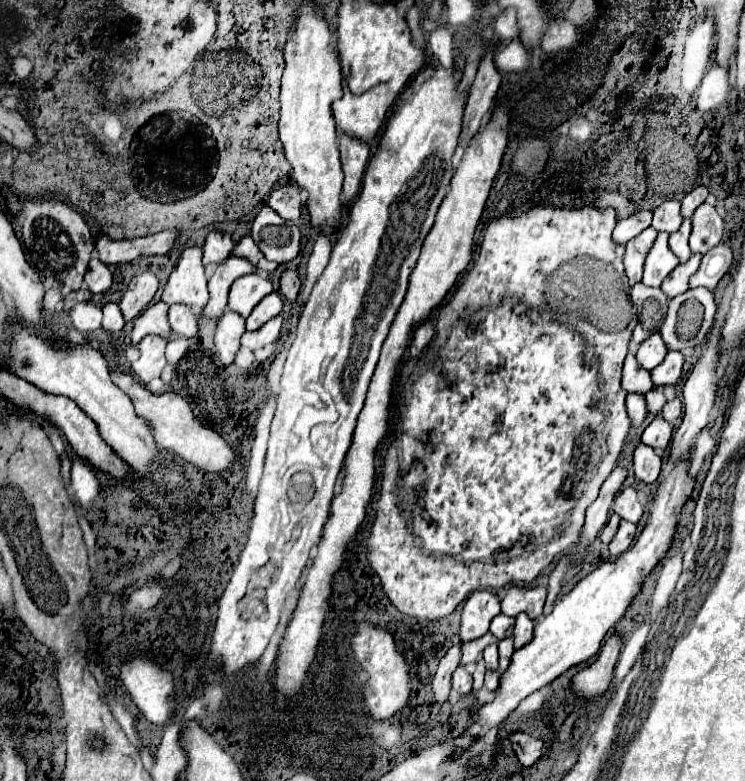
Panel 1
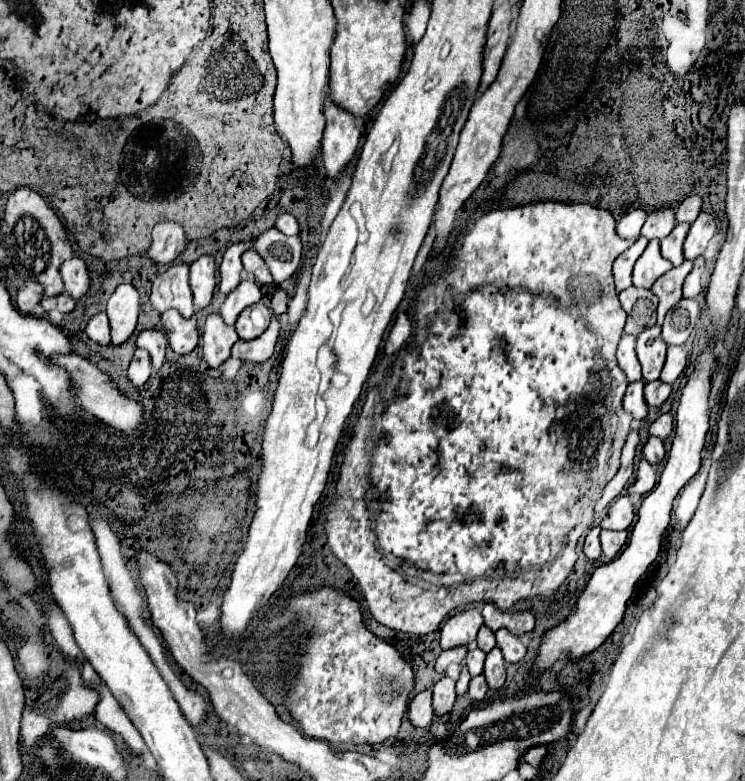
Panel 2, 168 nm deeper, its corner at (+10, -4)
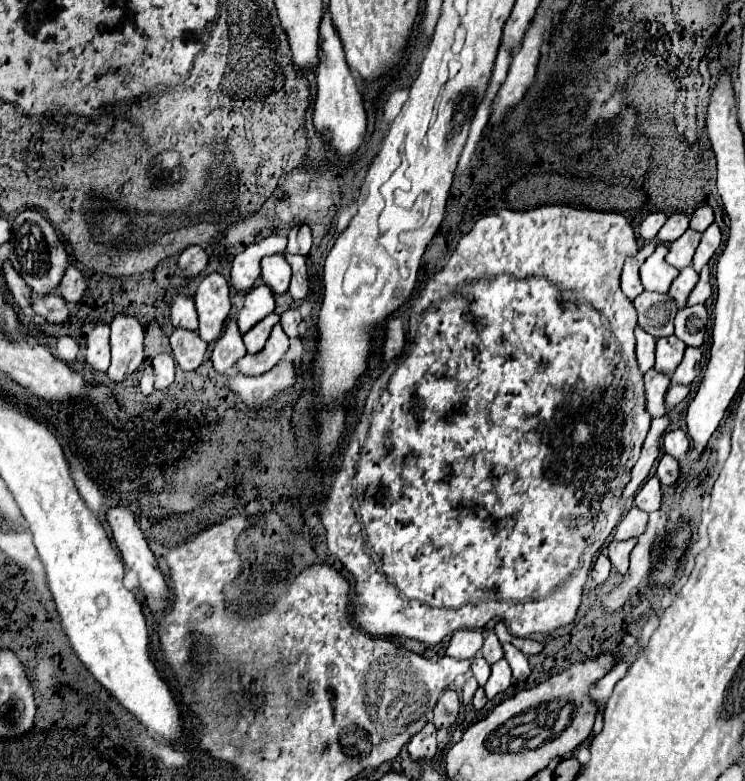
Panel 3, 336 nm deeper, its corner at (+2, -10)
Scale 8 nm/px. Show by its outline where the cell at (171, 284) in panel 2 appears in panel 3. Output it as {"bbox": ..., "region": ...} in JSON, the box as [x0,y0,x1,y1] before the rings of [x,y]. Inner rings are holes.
{"bbox":[170,291,198,329],"region":[[[176,291],[170,301],[170,321],[174,327],[198,329],[198,313],[194,307],[194,299],[184,291]]]}

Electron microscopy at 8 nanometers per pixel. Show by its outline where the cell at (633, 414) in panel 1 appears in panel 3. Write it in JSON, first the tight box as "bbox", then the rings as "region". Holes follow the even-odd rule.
{"bbox":[644,369,670,417],"region":[[[650,369],[644,375],[644,387],[646,387],[646,411],[652,417],[662,417],[666,413],[664,411],[664,393],[670,387],[670,377]]]}

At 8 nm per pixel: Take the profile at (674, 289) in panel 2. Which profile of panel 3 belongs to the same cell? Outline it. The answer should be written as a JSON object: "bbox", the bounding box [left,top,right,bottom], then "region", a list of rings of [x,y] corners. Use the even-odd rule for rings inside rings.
{"bbox":[668,267,698,309],"region":[[[686,267],[680,271],[680,275],[672,281],[672,287],[668,291],[668,295],[676,301],[678,309],[682,309],[686,305],[686,299],[690,295],[690,291],[696,287],[698,283],[698,273],[692,267]]]}

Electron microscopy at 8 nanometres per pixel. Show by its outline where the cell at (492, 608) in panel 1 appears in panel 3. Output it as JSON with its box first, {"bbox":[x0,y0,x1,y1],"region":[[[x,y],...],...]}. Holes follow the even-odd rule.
{"bbox":[446,629,484,659],"region":[[[460,629],[452,635],[446,655],[454,659],[472,659],[480,651],[482,643],[484,637],[478,629]]]}

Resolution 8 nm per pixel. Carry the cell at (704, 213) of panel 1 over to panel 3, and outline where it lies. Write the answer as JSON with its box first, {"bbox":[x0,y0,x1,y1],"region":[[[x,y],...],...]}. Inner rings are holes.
{"bbox":[692,223,722,271],"region":[[[712,223],[712,225],[702,233],[702,241],[700,241],[698,249],[696,249],[696,255],[694,255],[692,267],[694,267],[696,271],[700,271],[700,269],[712,259],[712,255],[714,255],[716,249],[720,247],[720,243],[722,243],[720,229],[718,229],[716,223]]]}

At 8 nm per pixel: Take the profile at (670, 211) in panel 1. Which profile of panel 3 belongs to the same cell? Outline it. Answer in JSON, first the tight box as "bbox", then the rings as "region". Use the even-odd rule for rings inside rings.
{"bbox":[656,213,688,243],"region":[[[674,213],[672,217],[668,217],[668,221],[662,225],[662,229],[658,231],[656,239],[660,242],[672,243],[676,241],[686,229],[688,229],[688,215],[684,213]]]}

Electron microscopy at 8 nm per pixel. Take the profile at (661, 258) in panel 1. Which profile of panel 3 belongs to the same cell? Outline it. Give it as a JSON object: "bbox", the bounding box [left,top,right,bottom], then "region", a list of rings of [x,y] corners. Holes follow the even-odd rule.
{"bbox":[640,245,678,293],"region":[[[658,245],[656,251],[640,267],[640,279],[646,291],[668,293],[670,283],[678,277],[678,269],[666,263],[664,259],[666,253],[668,253],[668,245]]]}

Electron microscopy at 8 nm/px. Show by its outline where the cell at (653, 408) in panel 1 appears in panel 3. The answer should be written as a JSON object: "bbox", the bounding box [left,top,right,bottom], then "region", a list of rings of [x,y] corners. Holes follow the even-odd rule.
{"bbox":[666,385,688,409],"region":[[[670,385],[668,393],[666,393],[666,407],[672,409],[674,405],[678,405],[686,395],[688,395],[688,387],[686,385]]]}

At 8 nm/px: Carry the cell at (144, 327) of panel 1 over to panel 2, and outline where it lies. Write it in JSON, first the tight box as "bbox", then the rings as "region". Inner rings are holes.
{"bbox":[136,329,168,369],"region":[[[146,329],[146,331],[142,331],[138,335],[138,341],[136,341],[136,347],[142,347],[142,349],[146,349],[150,353],[154,369],[162,367],[166,345],[168,345],[168,341],[164,341],[164,333],[158,331],[158,329]]]}

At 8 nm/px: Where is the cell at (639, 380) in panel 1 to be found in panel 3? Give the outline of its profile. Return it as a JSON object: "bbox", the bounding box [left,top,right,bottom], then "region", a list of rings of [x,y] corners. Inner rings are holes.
{"bbox":[636,327,656,373],"region":[[[638,327],[636,329],[636,359],[638,359],[640,373],[646,373],[648,369],[654,367],[654,345],[656,345],[656,339]]]}

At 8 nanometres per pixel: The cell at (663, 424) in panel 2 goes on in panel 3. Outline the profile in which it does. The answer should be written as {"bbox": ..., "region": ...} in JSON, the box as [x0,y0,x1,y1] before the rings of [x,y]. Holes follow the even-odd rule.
{"bbox":[664,429,690,459],"region":[[[674,429],[664,435],[664,451],[670,453],[672,457],[678,459],[678,457],[686,455],[688,449],[690,449],[690,441],[682,429]]]}

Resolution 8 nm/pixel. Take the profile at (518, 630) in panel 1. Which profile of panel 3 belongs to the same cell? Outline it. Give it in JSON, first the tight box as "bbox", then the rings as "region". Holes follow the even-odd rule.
{"bbox":[504,643,530,679],"region":[[[504,643],[504,659],[510,663],[512,677],[514,679],[526,679],[530,675],[530,663],[522,651],[518,651],[514,645]]]}

